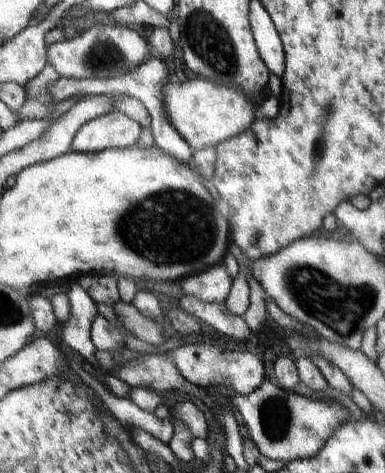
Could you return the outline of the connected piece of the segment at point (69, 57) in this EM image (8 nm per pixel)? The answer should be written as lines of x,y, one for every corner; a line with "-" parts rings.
92,24
72,39
50,44
46,47
47,64
51,64
61,78
113,78
134,72
151,59
150,45
146,37
127,26

